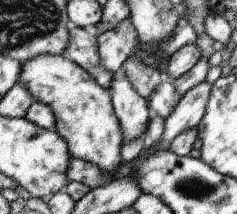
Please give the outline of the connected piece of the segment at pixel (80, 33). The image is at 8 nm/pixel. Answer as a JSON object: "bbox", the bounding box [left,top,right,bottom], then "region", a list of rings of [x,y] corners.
{"bbox":[62,25,114,89],"region":[[[71,25],[69,27],[69,45],[63,51],[62,57],[85,69],[101,87],[108,89],[111,85],[114,73],[103,69],[103,65],[99,63],[97,36],[92,29]]]}

